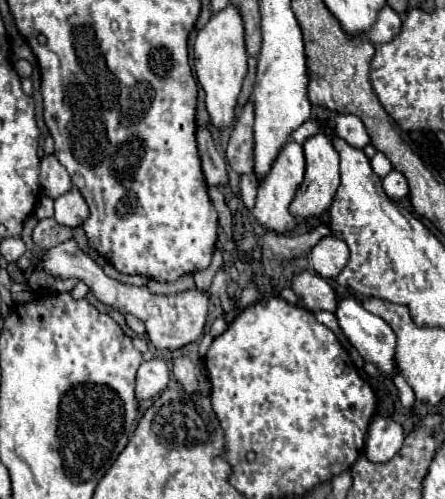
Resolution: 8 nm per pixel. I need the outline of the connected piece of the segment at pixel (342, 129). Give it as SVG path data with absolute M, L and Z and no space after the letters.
M337 115L335 117L337 123L337 135L347 141L351 147L355 149L363 149L365 145L369 145L369 135L367 129L363 125L363 121L355 115Z

